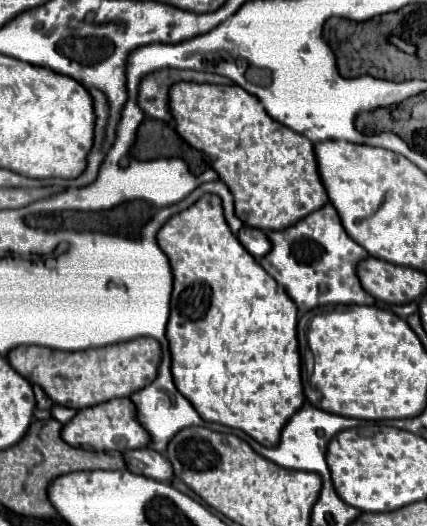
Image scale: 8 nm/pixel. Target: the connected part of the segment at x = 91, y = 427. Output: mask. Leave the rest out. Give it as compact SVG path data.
M112 398L108 402L82 408L76 412L76 416L64 424L62 428L62 440L70 446L84 448L84 450L100 450L100 452L124 452L142 448L150 442L150 436L146 430L136 422L136 408L130 402L130 398Z

